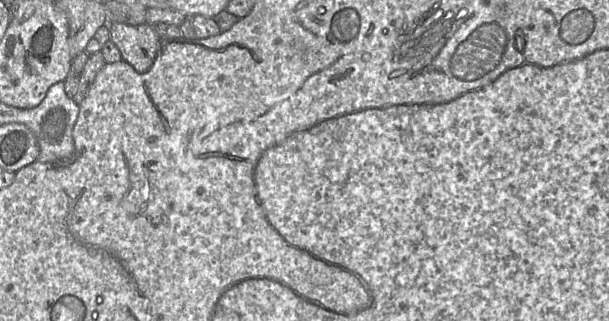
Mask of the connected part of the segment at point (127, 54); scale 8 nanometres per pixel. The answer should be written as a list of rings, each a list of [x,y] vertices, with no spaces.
[[[108,23],[110,39],[118,47],[122,59],[137,72],[145,73],[153,65],[159,51],[160,36],[154,25],[137,26]]]

